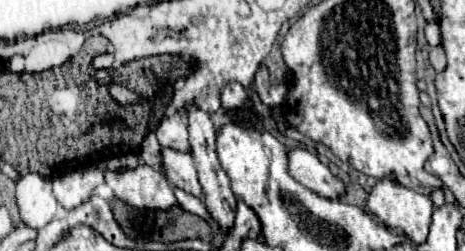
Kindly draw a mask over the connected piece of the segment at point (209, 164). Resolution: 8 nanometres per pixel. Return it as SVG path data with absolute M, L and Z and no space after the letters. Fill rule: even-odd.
M189 108L189 142L191 142L191 156L193 156L195 164L197 164L199 182L201 182L203 192L205 192L205 206L207 206L207 210L211 212L211 216L219 222L219 226L227 232L227 230L233 226L237 198L233 196L231 186L229 186L229 178L227 178L225 170L223 170L221 164L219 164L217 152L215 152L215 140L217 140L217 134L215 134L215 128L213 128L213 122L211 122L209 114L205 114L205 112L197 110L197 108Z

